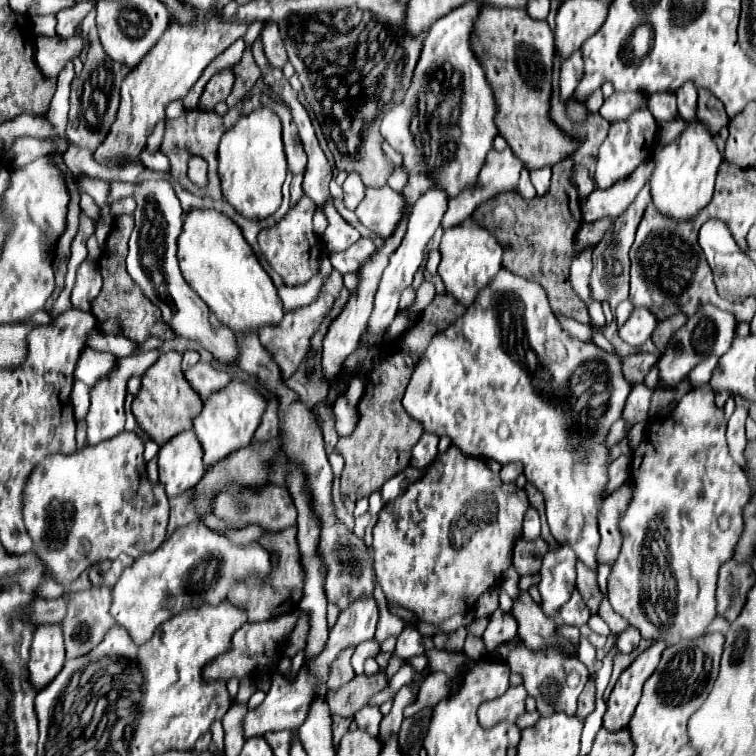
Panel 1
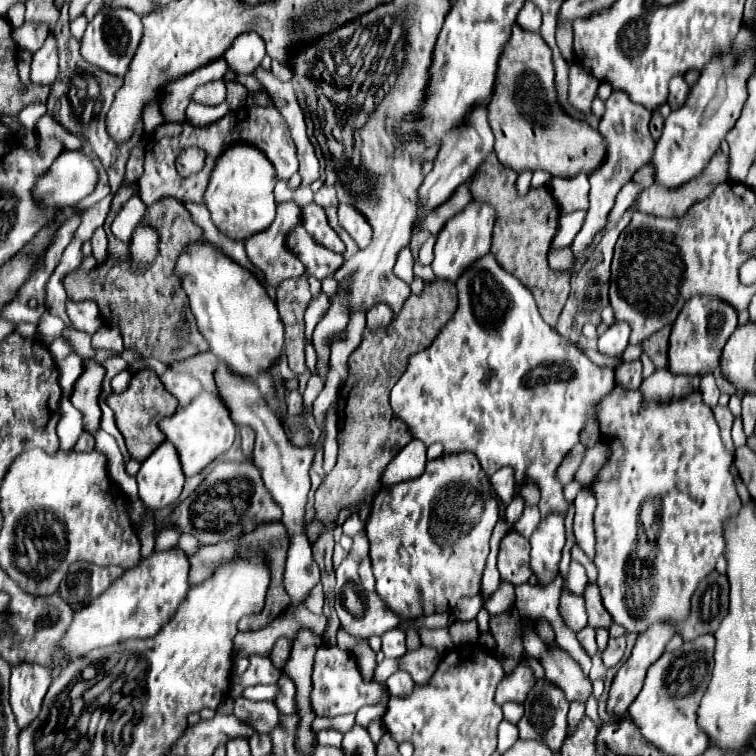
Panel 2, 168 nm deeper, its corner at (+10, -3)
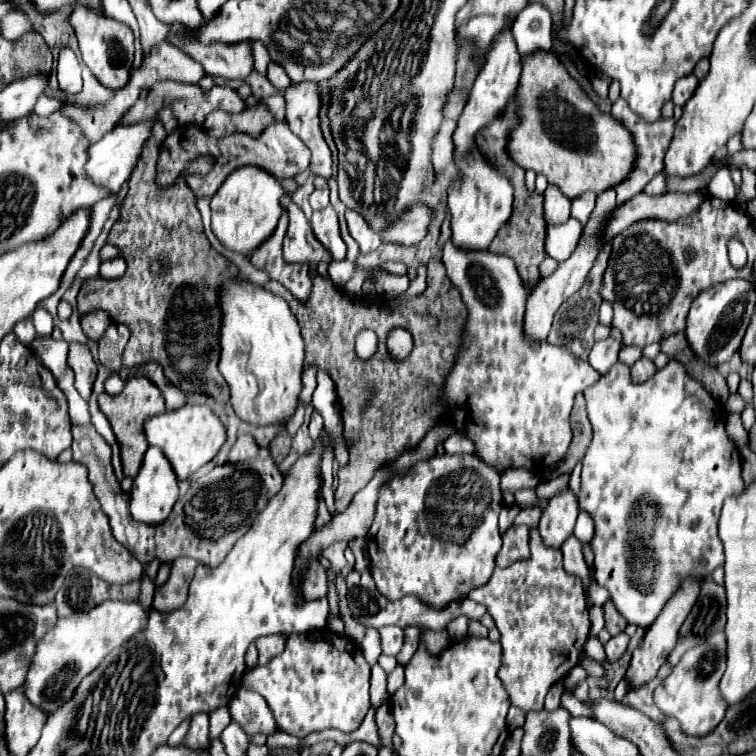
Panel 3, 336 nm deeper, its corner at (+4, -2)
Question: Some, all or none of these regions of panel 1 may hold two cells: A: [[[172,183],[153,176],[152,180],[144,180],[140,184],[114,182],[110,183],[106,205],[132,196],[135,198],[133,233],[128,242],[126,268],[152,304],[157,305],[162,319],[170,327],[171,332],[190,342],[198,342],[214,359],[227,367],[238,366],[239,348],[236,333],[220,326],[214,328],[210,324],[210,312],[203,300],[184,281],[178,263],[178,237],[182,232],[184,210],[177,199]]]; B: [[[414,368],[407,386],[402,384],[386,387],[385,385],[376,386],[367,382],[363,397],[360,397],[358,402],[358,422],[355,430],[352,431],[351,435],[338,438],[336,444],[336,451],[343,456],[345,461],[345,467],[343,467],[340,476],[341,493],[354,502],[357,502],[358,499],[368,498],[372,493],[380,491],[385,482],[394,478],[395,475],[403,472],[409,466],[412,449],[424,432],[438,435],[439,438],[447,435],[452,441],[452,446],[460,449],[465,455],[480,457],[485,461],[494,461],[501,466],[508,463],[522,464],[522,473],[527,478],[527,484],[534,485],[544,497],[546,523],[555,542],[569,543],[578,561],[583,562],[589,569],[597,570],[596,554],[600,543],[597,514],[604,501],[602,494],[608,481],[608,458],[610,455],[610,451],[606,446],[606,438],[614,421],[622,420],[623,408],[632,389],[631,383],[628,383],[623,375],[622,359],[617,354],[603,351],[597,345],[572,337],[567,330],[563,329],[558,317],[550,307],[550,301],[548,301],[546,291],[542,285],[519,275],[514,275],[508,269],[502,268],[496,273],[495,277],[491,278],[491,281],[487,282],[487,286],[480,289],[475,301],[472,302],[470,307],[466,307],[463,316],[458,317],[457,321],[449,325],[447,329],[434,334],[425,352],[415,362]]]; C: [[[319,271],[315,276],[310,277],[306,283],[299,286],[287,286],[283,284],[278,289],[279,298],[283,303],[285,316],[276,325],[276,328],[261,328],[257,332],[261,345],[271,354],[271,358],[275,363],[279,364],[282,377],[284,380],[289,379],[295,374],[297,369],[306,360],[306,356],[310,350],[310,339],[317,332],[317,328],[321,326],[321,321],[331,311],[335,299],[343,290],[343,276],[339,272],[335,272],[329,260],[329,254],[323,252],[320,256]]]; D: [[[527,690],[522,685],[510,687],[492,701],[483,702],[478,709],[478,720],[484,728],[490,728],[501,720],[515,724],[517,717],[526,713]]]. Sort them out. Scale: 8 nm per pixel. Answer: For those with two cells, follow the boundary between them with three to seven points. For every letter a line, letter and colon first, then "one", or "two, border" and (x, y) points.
A: one
B: two, border (406, 386), (401, 397), (402, 406), (421, 425), (424, 431)
C: two, border (333, 269), (313, 301), (285, 312)
D: one

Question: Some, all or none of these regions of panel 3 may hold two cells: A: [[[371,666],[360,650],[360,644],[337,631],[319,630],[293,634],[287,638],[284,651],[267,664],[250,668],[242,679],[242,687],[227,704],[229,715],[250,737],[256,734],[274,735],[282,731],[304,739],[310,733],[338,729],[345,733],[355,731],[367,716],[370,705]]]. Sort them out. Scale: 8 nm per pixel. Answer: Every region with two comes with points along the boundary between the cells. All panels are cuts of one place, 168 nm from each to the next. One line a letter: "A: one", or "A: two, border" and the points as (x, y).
A: two, border (241, 687), (257, 692), (265, 700), (273, 715), (274, 725), (278, 731)

